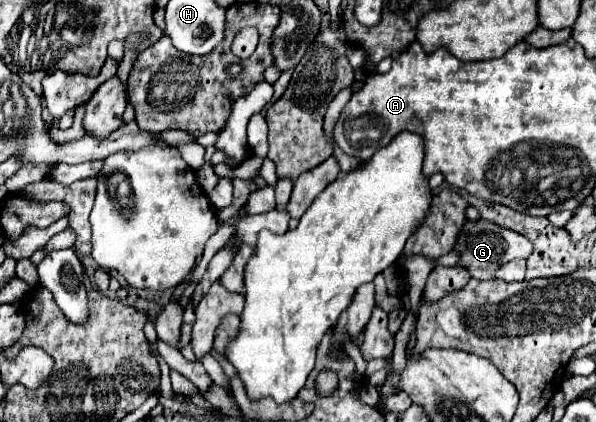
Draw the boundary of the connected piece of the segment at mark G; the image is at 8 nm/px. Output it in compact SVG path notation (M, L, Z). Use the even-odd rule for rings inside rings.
M469 220L459 236L455 250L461 252L461 266L467 268L473 278L491 280L491 278L495 278L495 270L499 266L507 264L513 258L527 258L531 254L533 246L525 236L521 236L513 230L507 230L507 228L497 226L493 222L487 222L487 220L479 220L479 222Z

